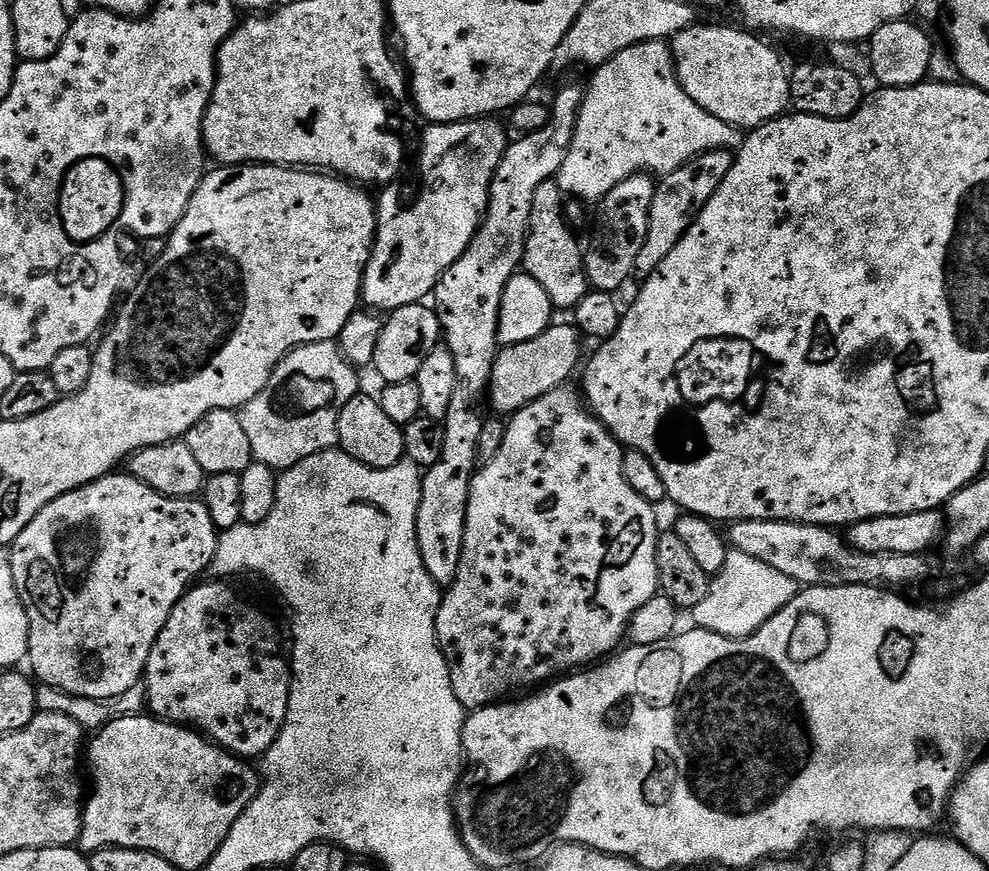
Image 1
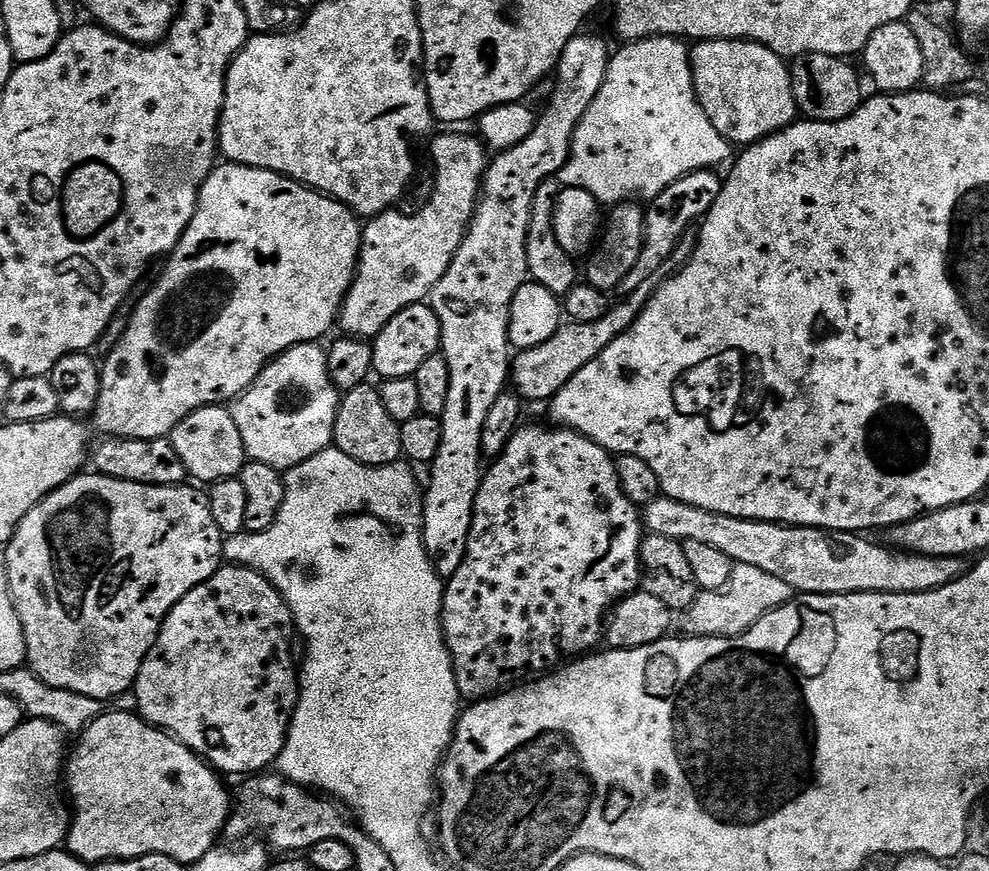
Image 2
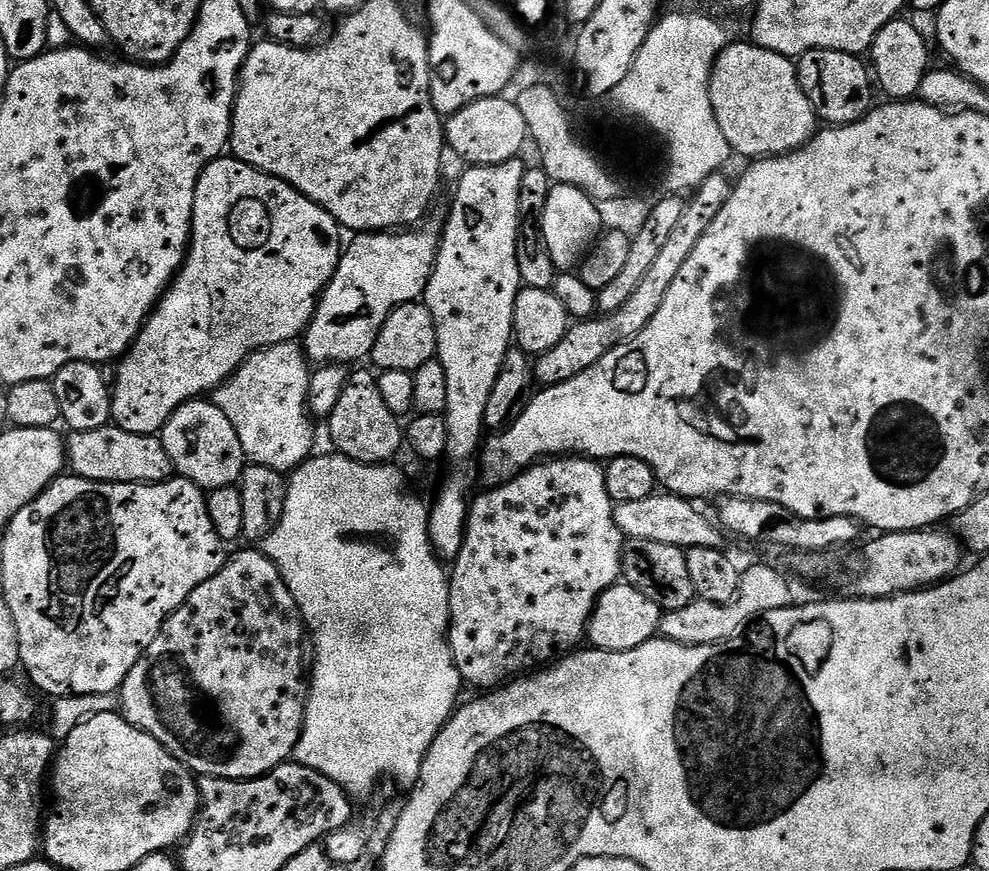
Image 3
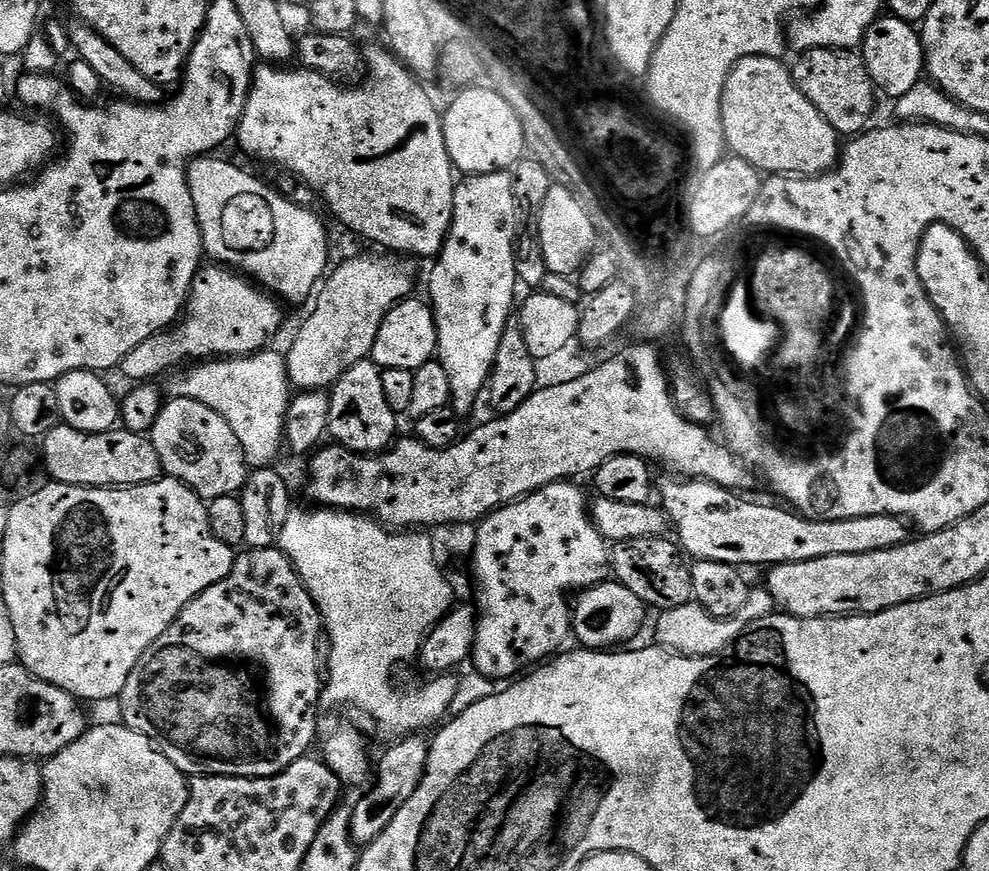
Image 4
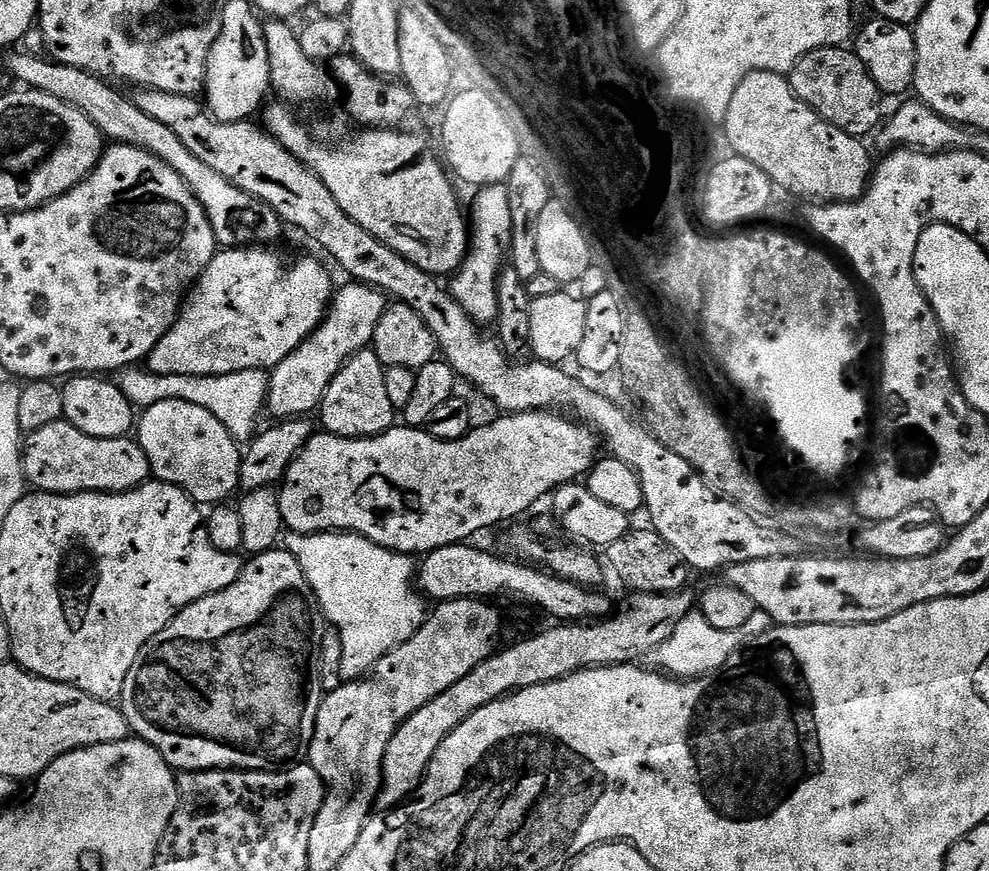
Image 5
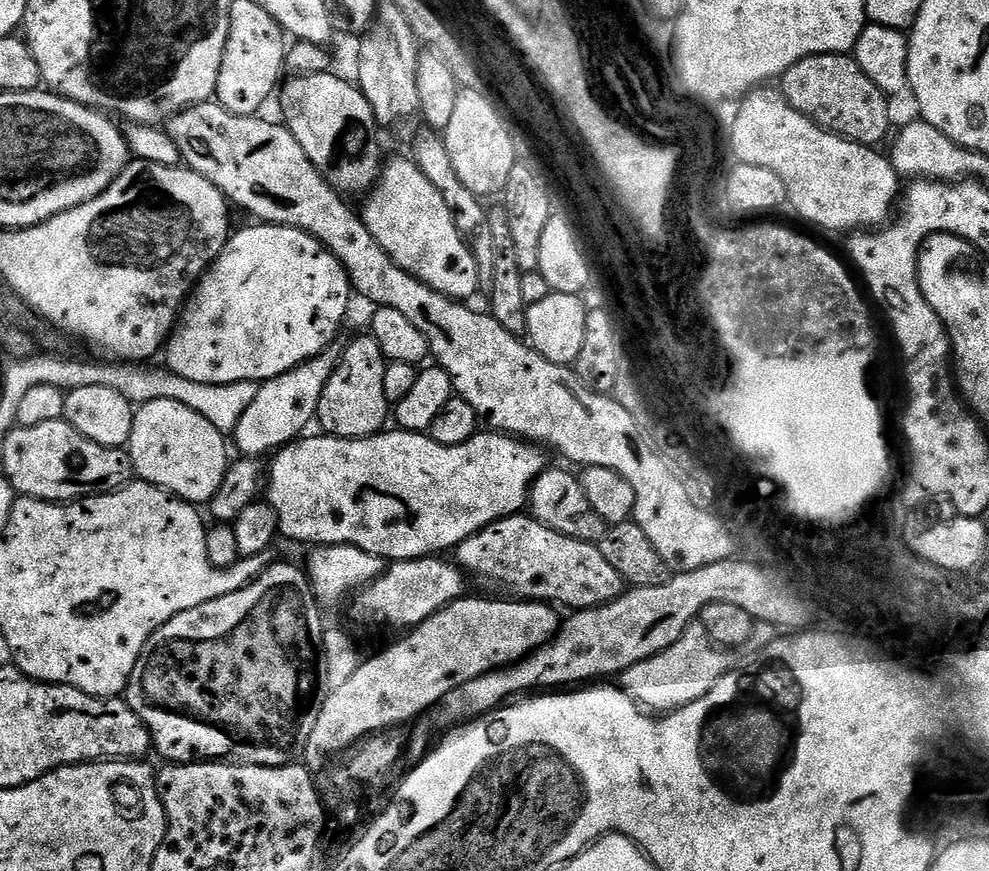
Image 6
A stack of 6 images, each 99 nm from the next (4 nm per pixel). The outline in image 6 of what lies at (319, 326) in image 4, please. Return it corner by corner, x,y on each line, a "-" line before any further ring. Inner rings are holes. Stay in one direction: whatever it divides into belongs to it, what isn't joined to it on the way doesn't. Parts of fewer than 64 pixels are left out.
321,354
312,360
305,361
304,364
299,364
297,368
278,378
263,381
256,389
254,402
250,402
250,406
246,406
246,414
242,414
242,418
238,418
234,433
235,451
237,448
240,451
237,453
243,454
245,457
260,458
263,457
263,452
275,453
285,444
291,444
293,440
297,439
305,431
303,428
311,420
313,423
317,419
318,402
333,367
333,357

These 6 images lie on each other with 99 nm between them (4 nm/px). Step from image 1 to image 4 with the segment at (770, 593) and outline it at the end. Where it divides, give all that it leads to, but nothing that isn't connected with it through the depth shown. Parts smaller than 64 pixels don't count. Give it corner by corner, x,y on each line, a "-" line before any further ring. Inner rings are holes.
766,590
753,591
748,597
746,606
742,606
738,619
715,620
701,604
695,602
686,606
665,608
660,616
659,647
680,653
682,656
712,656
716,652
728,647
737,638
744,635
745,626
755,625
756,621
773,615
777,607
775,598
-
742,622
744,625
740,625

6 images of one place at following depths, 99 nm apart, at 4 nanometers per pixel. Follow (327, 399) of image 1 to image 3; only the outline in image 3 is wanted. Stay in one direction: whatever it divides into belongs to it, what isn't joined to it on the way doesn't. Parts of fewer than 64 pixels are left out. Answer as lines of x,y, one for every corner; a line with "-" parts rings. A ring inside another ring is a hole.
296,342
275,344
256,352
245,360
244,365
224,384
219,384
210,400
230,418
230,426
238,433
242,442
244,459
248,464
266,466
281,474
291,474
313,455
312,423
313,417
308,410
308,378
310,361
301,345

